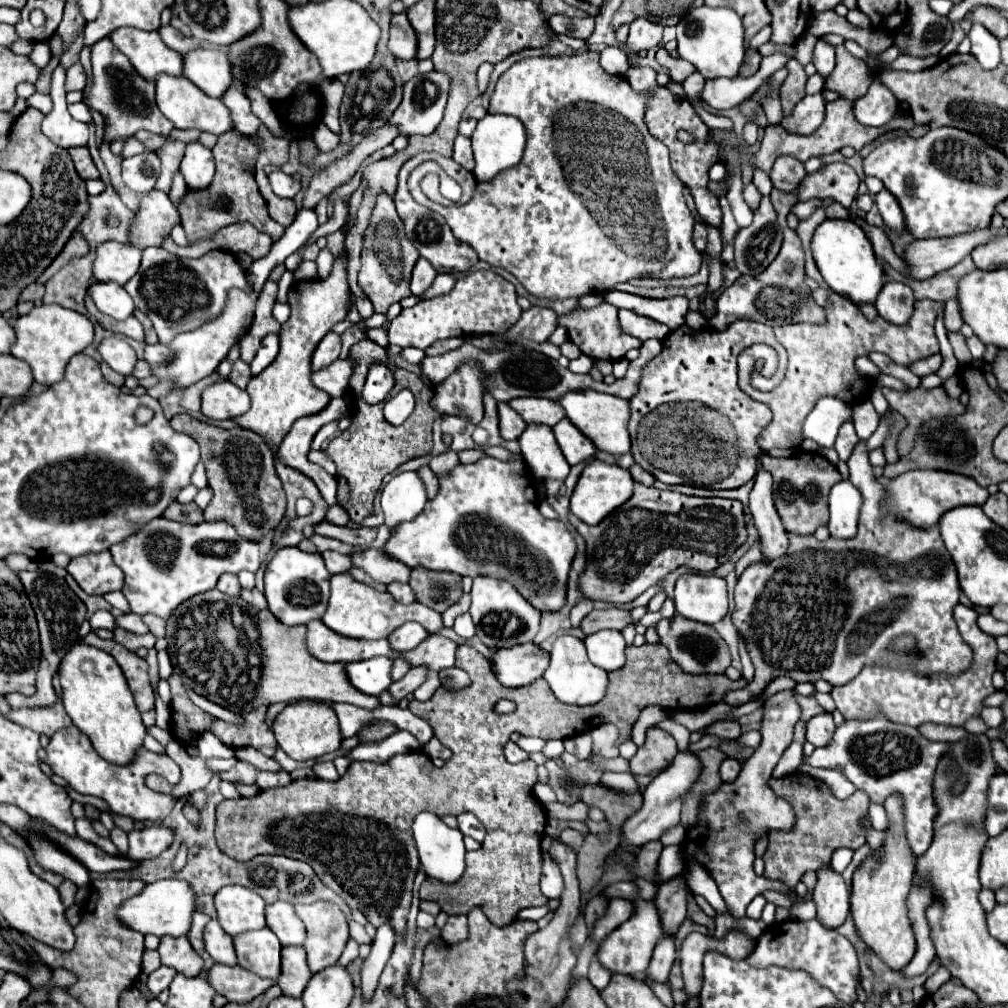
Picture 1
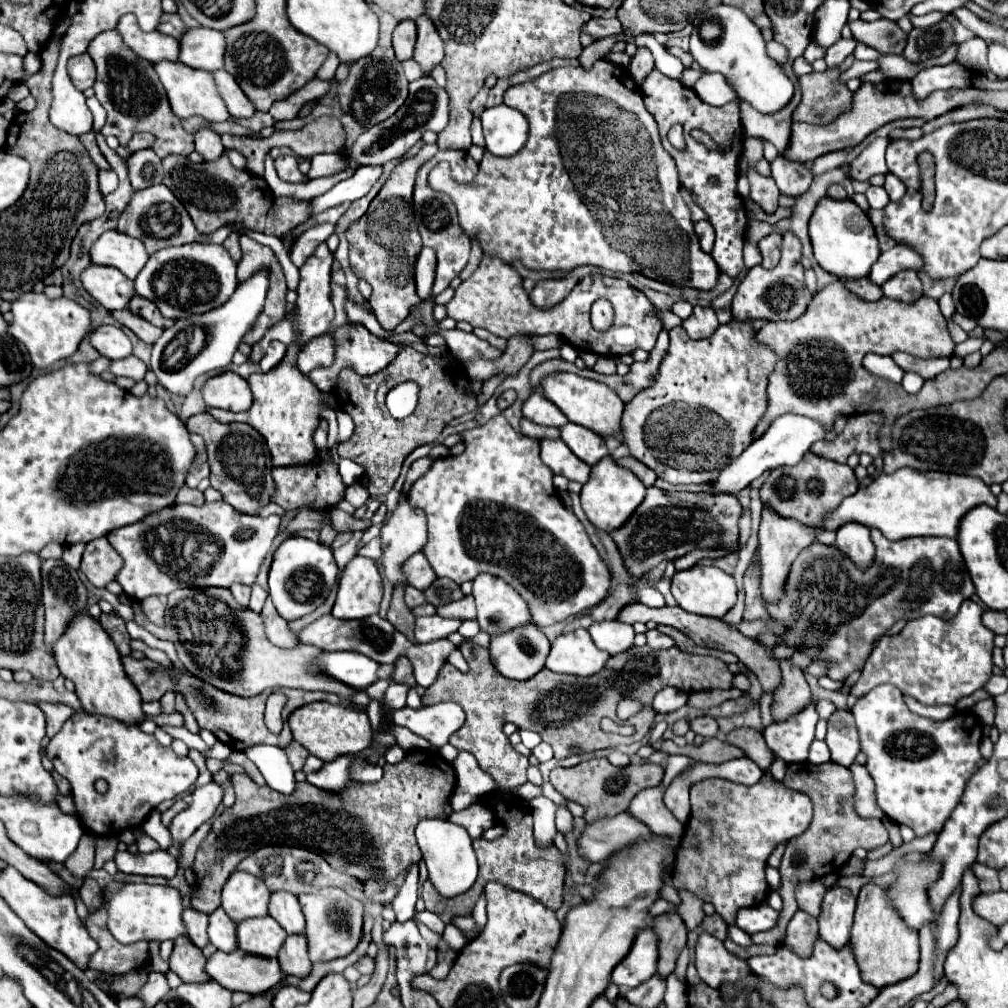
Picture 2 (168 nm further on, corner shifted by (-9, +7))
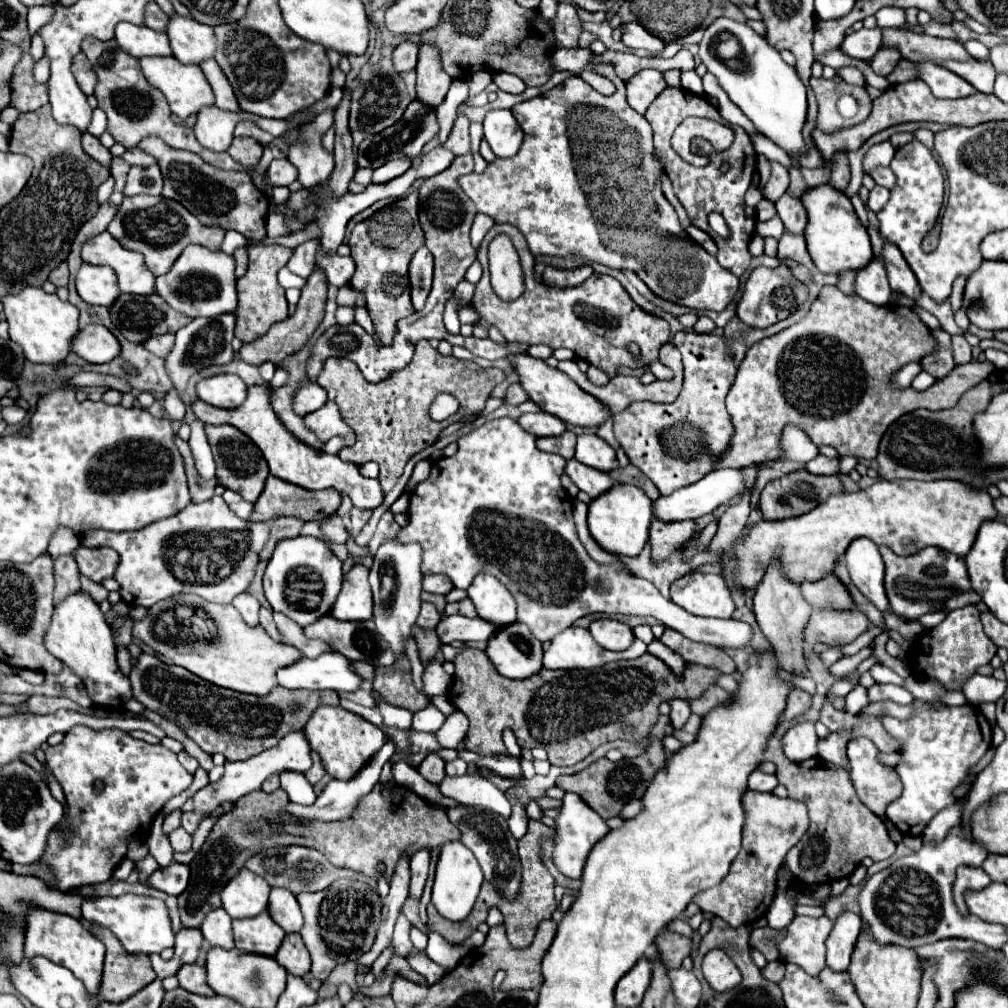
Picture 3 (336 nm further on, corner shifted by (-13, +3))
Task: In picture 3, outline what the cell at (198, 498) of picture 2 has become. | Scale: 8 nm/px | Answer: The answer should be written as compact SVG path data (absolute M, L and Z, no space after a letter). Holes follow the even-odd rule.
M179 437L175 439L183 459L185 459L185 471L187 471L187 483L189 483L189 491L191 491L191 499L193 503L203 503L207 499L213 497L213 489L217 487L217 479L213 481L203 481L197 471L195 471L195 465L193 465L193 457L191 457L191 451L189 451L189 445L185 441L181 441Z

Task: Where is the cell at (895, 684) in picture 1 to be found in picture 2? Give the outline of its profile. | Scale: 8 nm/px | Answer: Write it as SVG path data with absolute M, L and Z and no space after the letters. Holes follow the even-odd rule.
M969 599L963 601L959 613L949 621L925 615L909 621L905 629L893 637L883 635L851 693L863 697L873 687L891 683L923 705L955 705L961 697L981 689L993 675L991 651L995 647L995 633L981 623L981 615L983 609Z

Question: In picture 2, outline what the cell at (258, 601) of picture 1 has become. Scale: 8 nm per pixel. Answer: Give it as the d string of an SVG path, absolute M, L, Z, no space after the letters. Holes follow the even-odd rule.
M271 599L265 601L265 607L263 607L261 617L263 617L267 639L273 645L277 645L277 647L295 647L299 643L297 635L289 629L289 623L275 611Z

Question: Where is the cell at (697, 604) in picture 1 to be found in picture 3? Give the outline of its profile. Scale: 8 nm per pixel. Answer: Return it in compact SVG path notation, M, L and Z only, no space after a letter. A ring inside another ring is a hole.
M687 573L671 583L671 601L699 617L729 619L735 611L731 591L721 575Z

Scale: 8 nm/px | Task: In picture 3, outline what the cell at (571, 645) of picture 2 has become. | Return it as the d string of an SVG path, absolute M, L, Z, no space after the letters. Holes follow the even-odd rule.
M569 627L557 637L553 637L549 649L545 651L543 667L545 669L595 669L611 661L635 659L643 655L645 649L647 645L637 639L627 651L621 653L607 651L595 643L589 629Z

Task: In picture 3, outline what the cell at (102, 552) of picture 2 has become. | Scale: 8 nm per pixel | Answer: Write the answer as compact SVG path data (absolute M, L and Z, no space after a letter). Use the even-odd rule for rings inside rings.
M79 547L75 551L75 559L81 575L89 577L95 583L103 583L105 579L113 577L115 567L119 563L119 555L107 547L99 547L99 549Z

